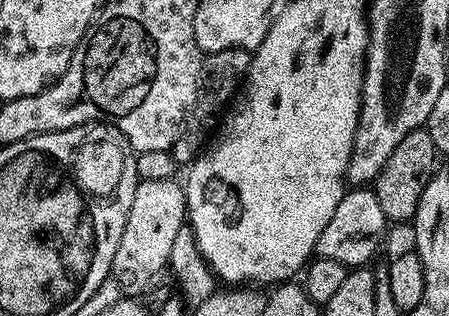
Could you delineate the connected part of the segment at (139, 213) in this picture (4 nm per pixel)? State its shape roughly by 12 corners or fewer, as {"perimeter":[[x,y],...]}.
{"perimeter":[[176,179],[140,181],[111,278],[137,298],[186,227]]}

